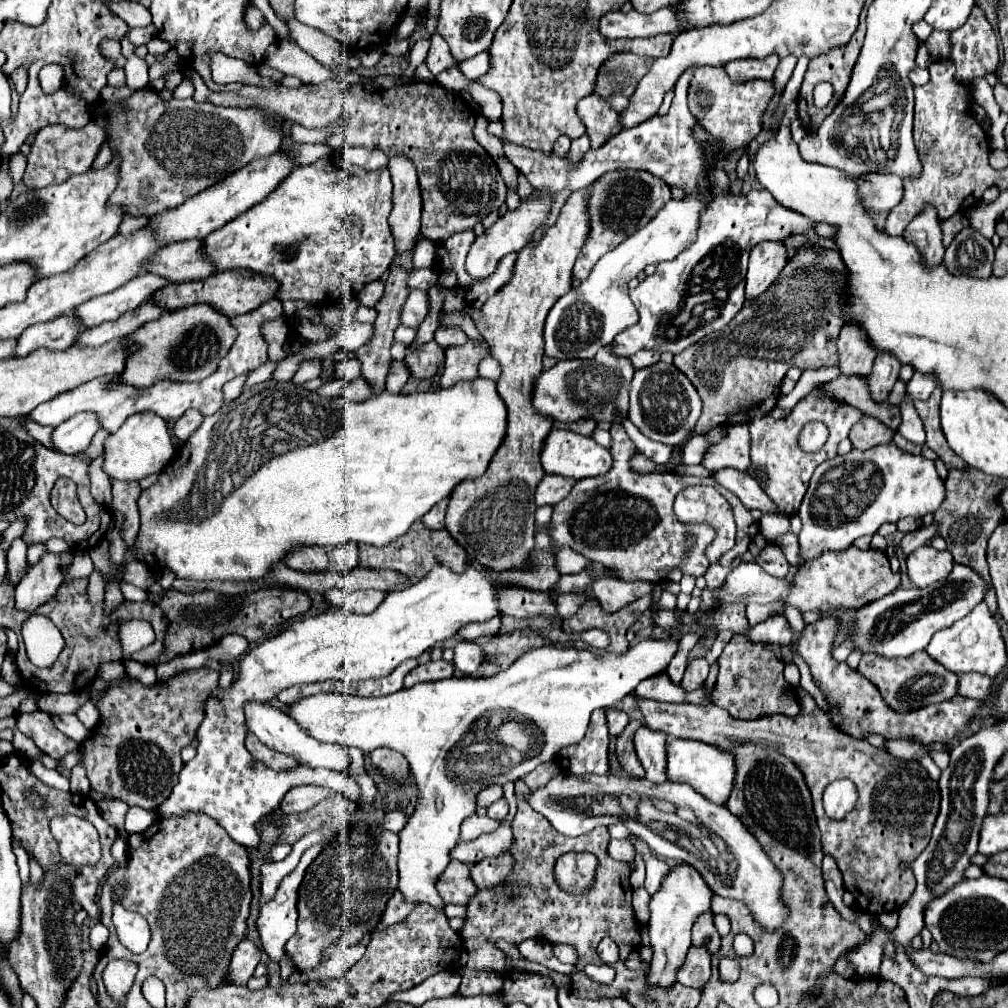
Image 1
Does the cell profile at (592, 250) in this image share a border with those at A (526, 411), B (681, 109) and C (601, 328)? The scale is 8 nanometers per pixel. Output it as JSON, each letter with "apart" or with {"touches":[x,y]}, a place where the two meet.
{"A":{"touches":[588,232]},"B":{"touches":[636,169]},"C":{"touches":[625,239]}}

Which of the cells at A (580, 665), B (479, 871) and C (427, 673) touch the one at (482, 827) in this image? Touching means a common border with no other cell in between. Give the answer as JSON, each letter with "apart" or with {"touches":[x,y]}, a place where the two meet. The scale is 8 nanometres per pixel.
{"A":{"touches":[463,823]},"B":"apart","C":"apart"}

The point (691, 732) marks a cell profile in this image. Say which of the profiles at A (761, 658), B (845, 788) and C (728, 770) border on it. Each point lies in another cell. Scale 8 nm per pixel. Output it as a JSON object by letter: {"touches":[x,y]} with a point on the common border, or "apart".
{"A":{"touches":[737,715]},"B":{"touches":[849,811]},"C":{"touches":[700,741]}}

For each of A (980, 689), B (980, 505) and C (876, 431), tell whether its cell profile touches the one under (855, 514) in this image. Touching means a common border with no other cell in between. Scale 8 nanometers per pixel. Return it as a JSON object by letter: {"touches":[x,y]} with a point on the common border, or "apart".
{"A":"apart","B":{"touches":[945,495]},"C":{"touches":[874,446]}}

